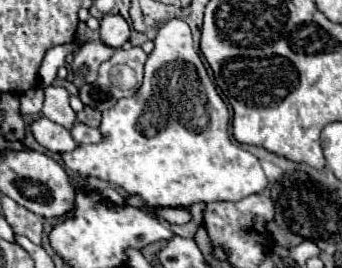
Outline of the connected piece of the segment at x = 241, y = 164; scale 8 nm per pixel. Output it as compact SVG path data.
M176 18L170 20L160 28L154 44L154 50L144 64L144 78L138 92L130 98L120 98L114 108L102 112L102 142L76 146L72 152L62 152L60 156L64 164L80 176L96 176L128 194L140 194L148 206L188 208L194 202L238 202L250 194L262 192L268 186L268 178L258 158L232 138L228 106L216 92L201 56L194 50L188 24Z

